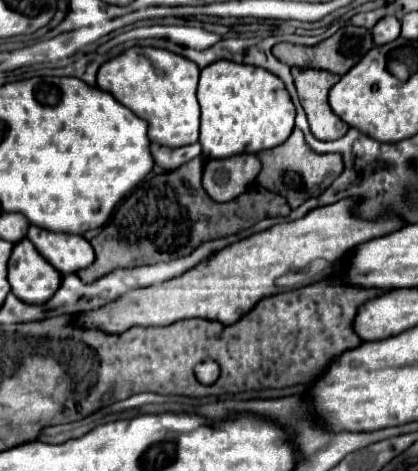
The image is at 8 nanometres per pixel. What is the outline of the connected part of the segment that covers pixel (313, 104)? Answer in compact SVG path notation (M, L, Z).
M291 67L291 75L297 87L301 105L307 113L311 133L321 141L343 137L349 125L333 113L327 101L327 93L339 81L339 75L333 75L329 71L299 69L299 67Z

